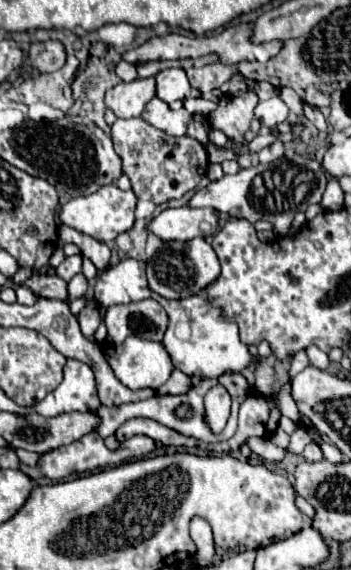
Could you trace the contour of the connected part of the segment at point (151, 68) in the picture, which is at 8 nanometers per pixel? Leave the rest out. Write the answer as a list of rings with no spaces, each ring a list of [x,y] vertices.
[[[158,61],[158,63],[144,63],[144,65],[138,65],[138,73],[140,77],[150,77],[150,75],[156,75],[156,71],[164,69],[168,63],[164,61]]]

